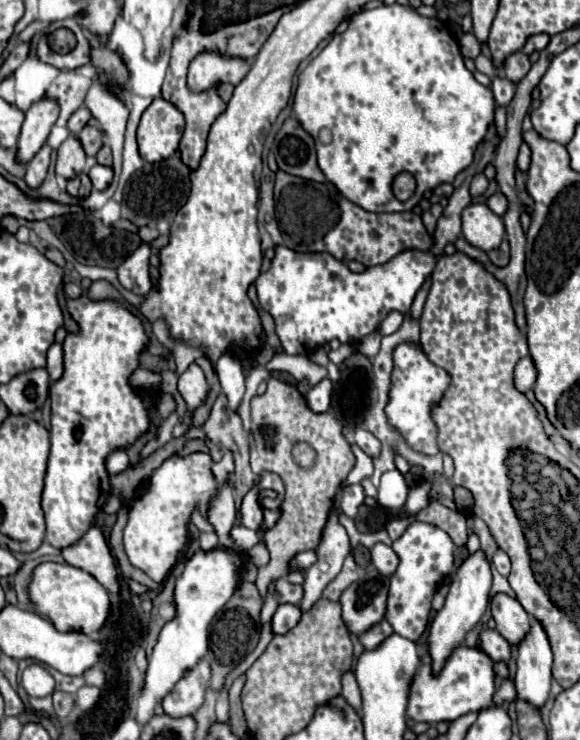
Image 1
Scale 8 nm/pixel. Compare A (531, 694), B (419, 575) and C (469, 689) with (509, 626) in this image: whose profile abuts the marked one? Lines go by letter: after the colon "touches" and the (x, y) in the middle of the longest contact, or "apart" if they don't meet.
A: touches (527, 632)
B: apart
C: apart

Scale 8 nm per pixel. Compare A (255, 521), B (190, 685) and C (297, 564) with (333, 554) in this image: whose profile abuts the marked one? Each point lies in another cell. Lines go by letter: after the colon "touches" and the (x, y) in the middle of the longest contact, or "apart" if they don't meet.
A: apart
B: apart
C: touches (315, 561)

